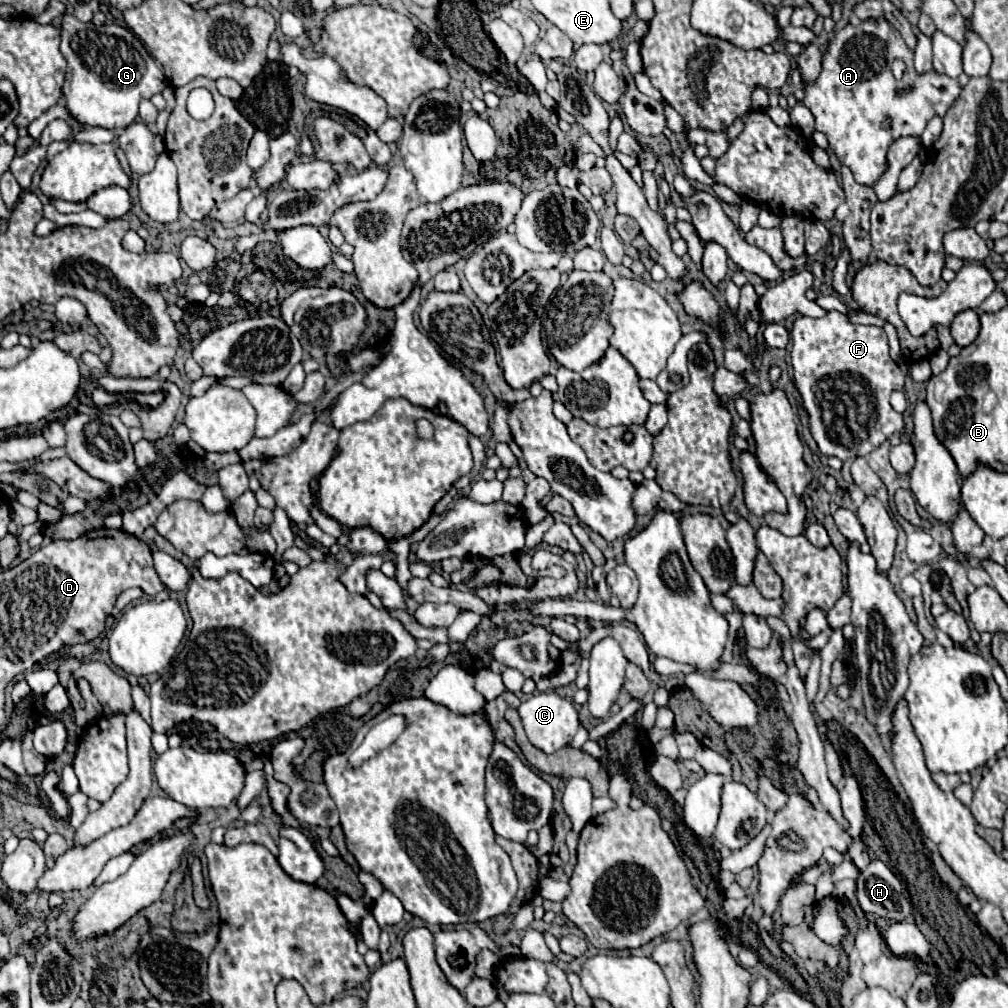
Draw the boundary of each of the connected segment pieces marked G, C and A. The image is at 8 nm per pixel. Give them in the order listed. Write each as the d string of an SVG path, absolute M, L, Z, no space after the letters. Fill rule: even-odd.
M63 15L61 21L61 53L67 61L65 85L63 85L63 99L69 115L89 127L103 127L103 129L125 129L131 125L139 111L141 99L151 99L155 93L161 93L167 87L167 79L155 59L145 51L143 43L125 27L119 25L101 25L95 27L93 23L81 23L73 15Z
M541 691L541 693L531 695L527 701L519 705L519 715L525 727L527 739L545 753L555 753L557 749L569 745L579 729L579 717L573 703L559 697L555 691L547 691L547 693Z
M869 19L869 21L861 21L859 25L847 25L845 29L837 31L835 39L831 41L831 45L823 57L823 69L821 69L817 81L813 85L805 87L803 103L813 111L815 121L817 121L815 129L827 135L829 145L837 153L839 161L853 171L853 175L859 183L873 187L875 181L885 171L885 153L887 153L889 145L899 137L907 137L907 135L917 137L919 133L923 133L927 121L933 115L945 115L945 111L953 105L953 101L959 97L959 93L961 93L961 85L957 83L957 79L939 75L935 71L917 75L913 69L913 51L905 45L899 31L885 19ZM895 59L903 59L907 65L907 71L901 81L897 81L891 73L891 63ZM899 89L905 89L903 97L897 95ZM885 117L891 117L891 121L893 121L891 129L881 127Z

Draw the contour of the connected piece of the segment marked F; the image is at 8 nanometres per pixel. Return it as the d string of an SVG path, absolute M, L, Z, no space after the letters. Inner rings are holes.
M827 311L827 315L819 319L799 315L791 329L791 359L793 379L801 393L803 407L809 413L813 439L817 441L823 455L835 455L841 461L855 459L857 455L867 455L893 433L903 429L903 415L893 411L889 405L889 395L893 391L903 391L905 377L897 363L889 357L887 335L881 327L853 325L849 323L847 315L839 311Z

